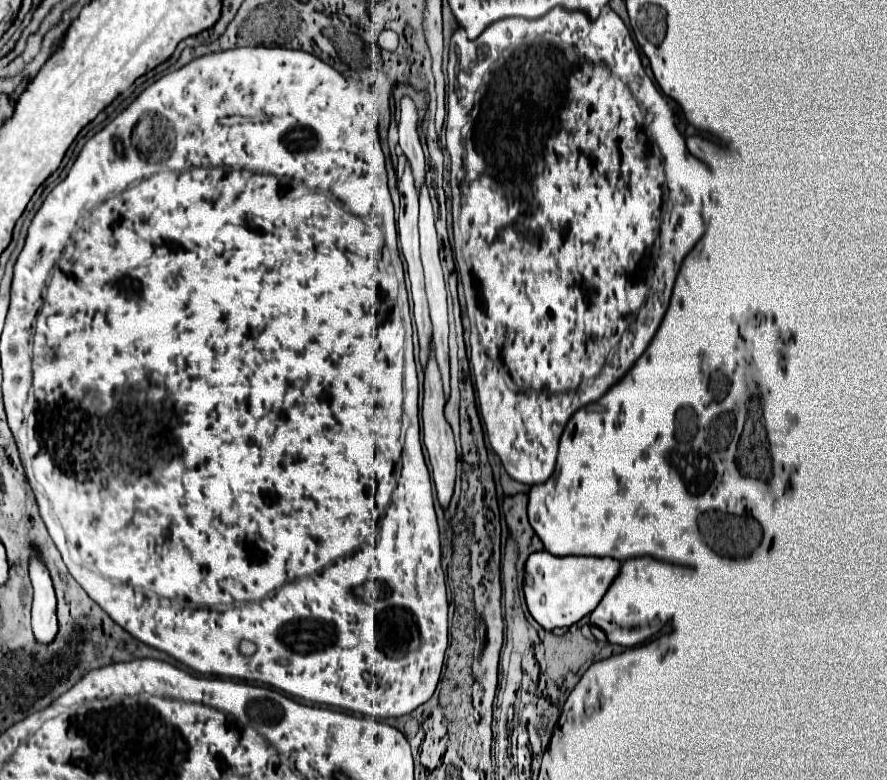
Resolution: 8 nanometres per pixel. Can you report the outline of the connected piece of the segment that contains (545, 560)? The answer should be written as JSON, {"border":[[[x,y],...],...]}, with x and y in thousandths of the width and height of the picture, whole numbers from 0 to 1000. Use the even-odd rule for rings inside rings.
{"border":[[[601,708],[592,721],[590,762],[594,782],[612,808],[621,810],[632,803],[644,803],[653,797],[660,787],[666,787],[691,741],[698,736],[700,721],[691,715],[669,715],[669,713],[623,713],[619,708]]]}

